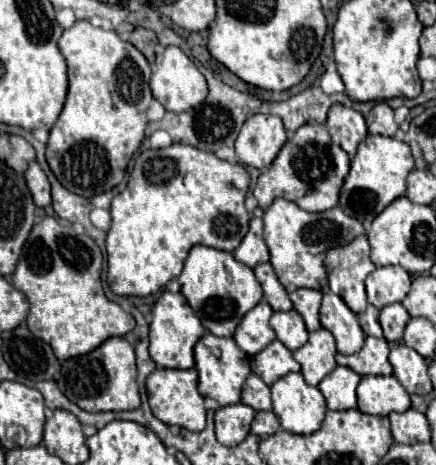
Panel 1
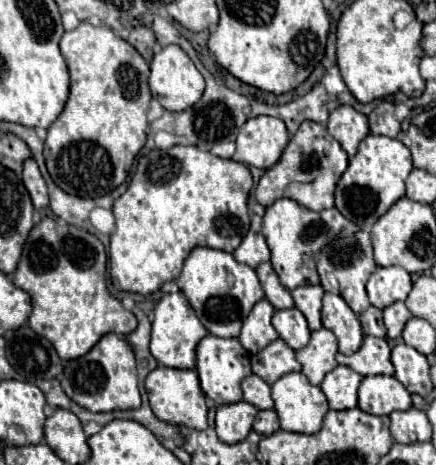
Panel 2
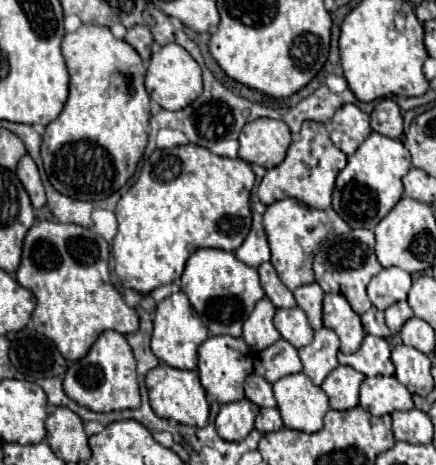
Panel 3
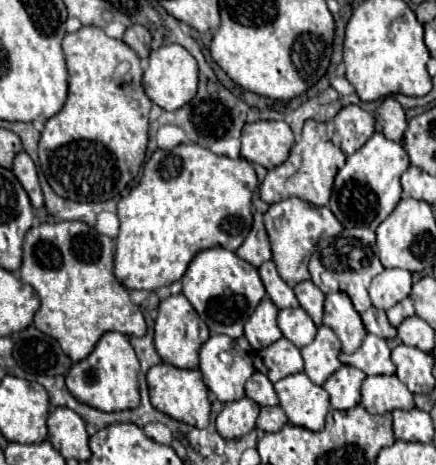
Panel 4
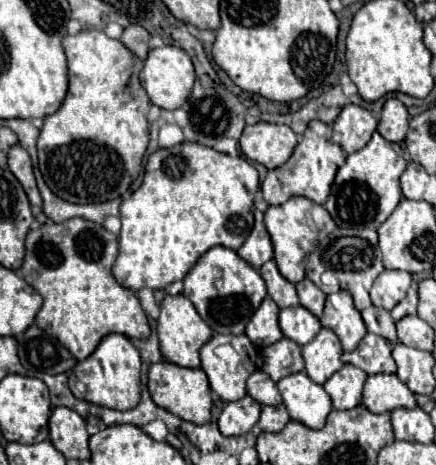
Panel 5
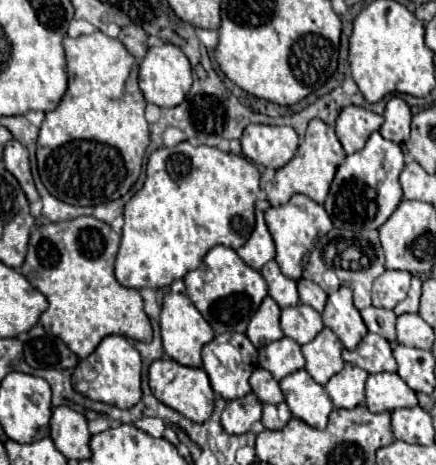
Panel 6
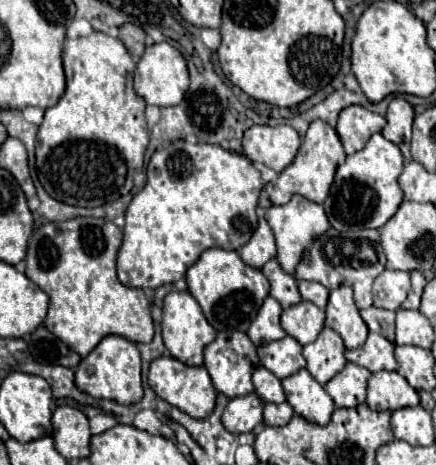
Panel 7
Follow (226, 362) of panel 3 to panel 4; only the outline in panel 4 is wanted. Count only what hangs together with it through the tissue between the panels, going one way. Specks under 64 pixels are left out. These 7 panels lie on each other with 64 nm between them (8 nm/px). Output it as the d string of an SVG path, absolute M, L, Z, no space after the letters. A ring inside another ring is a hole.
M216 334L216 336L210 336L200 348L200 370L204 376L204 384L210 388L210 392L216 394L220 402L234 402L246 396L244 384L254 374L252 362L254 362L254 350L248 344L246 336L230 338L224 334Z

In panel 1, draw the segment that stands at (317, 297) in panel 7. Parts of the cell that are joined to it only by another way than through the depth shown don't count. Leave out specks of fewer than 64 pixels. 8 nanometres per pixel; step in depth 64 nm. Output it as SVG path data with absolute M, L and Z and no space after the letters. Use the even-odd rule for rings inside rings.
M298 288L296 292L290 292L290 300L294 304L294 310L300 312L300 316L306 322L306 328L312 330L320 330L320 300L322 300L322 292L320 290L312 290L312 288Z

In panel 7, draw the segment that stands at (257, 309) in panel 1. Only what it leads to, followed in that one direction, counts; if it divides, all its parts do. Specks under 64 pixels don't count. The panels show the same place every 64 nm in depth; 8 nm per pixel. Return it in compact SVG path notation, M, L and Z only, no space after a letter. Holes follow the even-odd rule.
M268 296L256 316L256 320L250 324L248 328L248 336L250 340L260 346L264 342L272 342L272 340L280 340L286 336L282 324L280 324L280 314L282 314L282 306L276 298Z

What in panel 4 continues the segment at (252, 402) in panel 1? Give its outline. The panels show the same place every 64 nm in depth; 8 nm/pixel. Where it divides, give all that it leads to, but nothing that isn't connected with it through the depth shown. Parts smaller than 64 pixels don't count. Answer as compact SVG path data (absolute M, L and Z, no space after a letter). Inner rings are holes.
M254 372L250 376L250 380L246 382L246 396L252 398L260 406L278 406L280 402L274 390L274 384L262 372Z

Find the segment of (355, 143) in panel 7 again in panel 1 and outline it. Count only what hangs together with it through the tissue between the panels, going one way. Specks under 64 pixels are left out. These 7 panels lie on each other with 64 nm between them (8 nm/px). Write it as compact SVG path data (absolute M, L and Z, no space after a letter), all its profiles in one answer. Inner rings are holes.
M334 104L328 112L328 122L326 128L336 144L340 144L350 156L356 154L358 144L368 136L366 120L360 112L354 108Z

